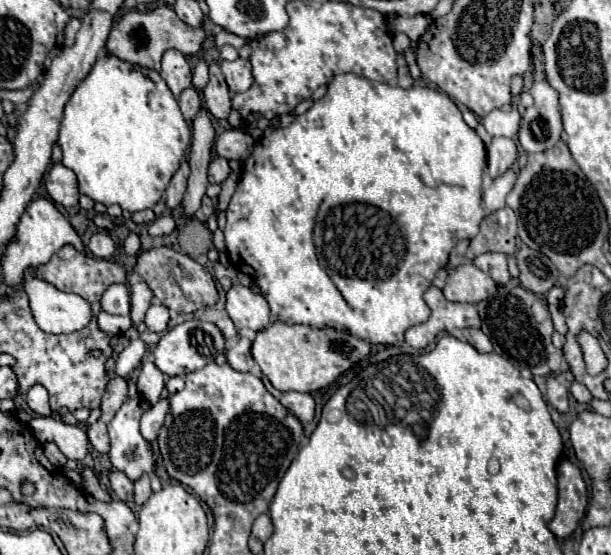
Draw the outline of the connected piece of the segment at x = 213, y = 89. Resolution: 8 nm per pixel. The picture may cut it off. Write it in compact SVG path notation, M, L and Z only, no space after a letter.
M216 61L210 63L210 81L202 91L204 95L204 105L206 109L216 117L216 119L226 119L230 113L230 91L228 85L222 77L222 71Z

